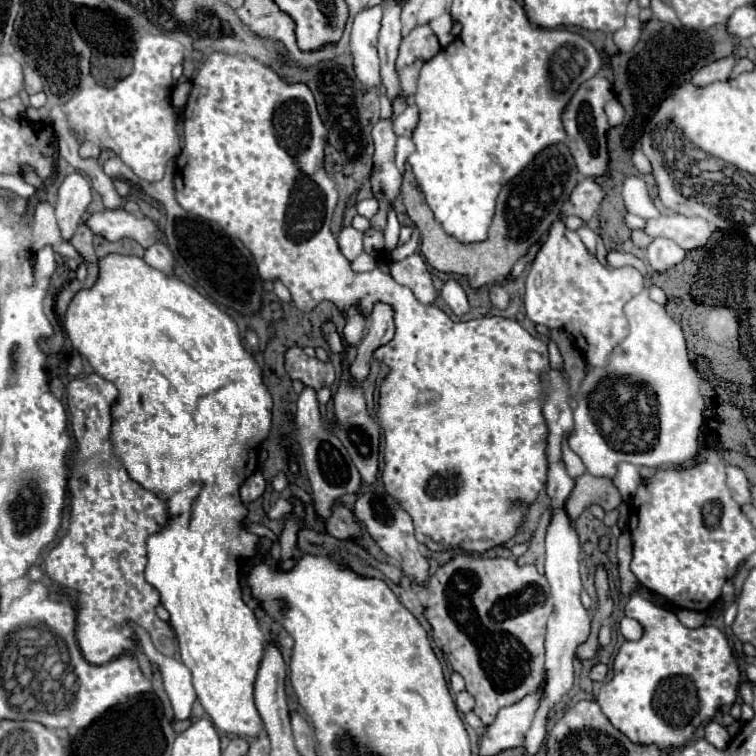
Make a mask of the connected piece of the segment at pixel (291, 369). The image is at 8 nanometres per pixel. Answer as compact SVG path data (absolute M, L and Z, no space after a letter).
M289 347L285 351L285 371L293 381L301 381L305 387L319 391L335 381L335 371L329 361L307 357L301 347Z

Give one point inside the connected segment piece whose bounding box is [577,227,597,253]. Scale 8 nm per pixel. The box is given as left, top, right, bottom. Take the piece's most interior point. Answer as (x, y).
(587, 236)

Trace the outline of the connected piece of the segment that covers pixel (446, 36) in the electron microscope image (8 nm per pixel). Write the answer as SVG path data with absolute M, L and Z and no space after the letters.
M443 13L441 17L433 19L429 25L435 31L441 47L447 47L451 41L455 41L455 35L453 35L453 19L451 19L449 13Z

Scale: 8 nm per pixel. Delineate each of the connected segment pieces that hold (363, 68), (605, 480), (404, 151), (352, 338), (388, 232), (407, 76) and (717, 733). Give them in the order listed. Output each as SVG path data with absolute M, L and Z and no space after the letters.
M381 5L361 9L351 27L351 53L355 61L355 75L365 85L377 85L383 91L379 77L379 57L375 53L375 41L379 35L379 21L383 17Z
M583 473L575 479L575 489L567 501L567 513L573 521L583 513L591 503L599 503L605 511L611 511L621 505L621 493L615 489L615 483L609 477L593 477Z
M399 137L397 145L395 145L395 165L399 171L403 171L403 165L407 161L407 157L415 151L415 145L409 137Z
M351 309L345 315L345 321L347 321L347 325L343 329L343 339L347 341L347 345L357 345L365 331L365 319L357 309Z
M391 209L389 219L387 219L387 227L385 227L385 231L383 231L385 249L387 249L387 251L393 251L393 249L397 247L397 243L399 243L399 229L401 229L401 225L399 225L399 221L397 221L397 213L395 213L395 209Z
M415 61L413 65L405 67L399 77L401 77L401 91L403 97L411 97L417 91L417 77L419 77L419 67L423 65L423 61Z
M707 723L707 727L705 727L705 739L711 745L715 745L717 749L727 749L731 737L729 737L729 733L727 733L727 729L723 725L719 725L719 723Z

